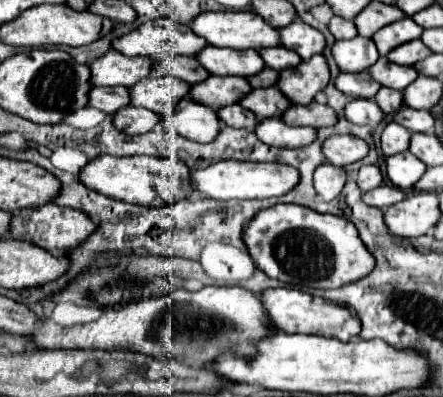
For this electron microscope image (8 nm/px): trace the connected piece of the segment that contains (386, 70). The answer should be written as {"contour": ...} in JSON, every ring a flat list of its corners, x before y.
{"contour":[[380,57,370,69,368,69,370,77,374,81,378,81,380,85,386,85,390,89,406,89,416,77,418,73,414,71,414,67,408,67,408,65,396,65,396,63,390,63,386,57]]}

